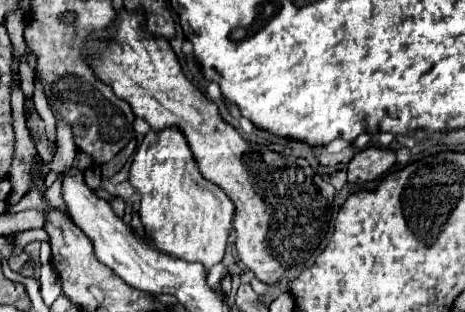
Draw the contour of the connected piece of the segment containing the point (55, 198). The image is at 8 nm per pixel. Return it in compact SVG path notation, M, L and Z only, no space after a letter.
M60 174L58 180L48 188L48 204L50 204L50 206L56 206L56 208L62 210L62 212L66 212L66 206L64 206L64 202L62 202L62 192L60 192L60 186L62 186L60 178L62 178L62 174Z

